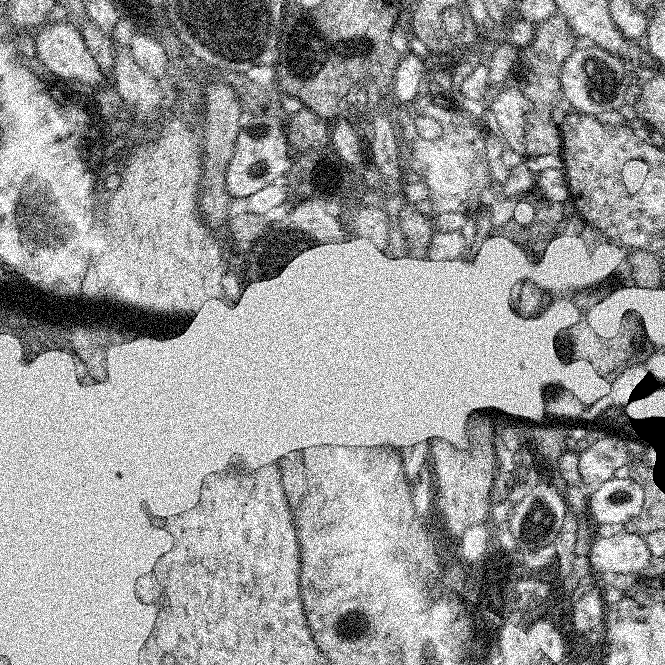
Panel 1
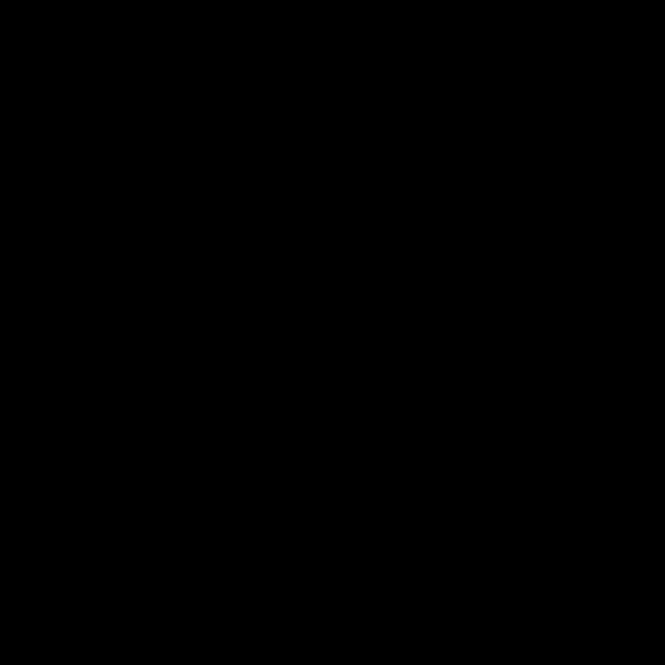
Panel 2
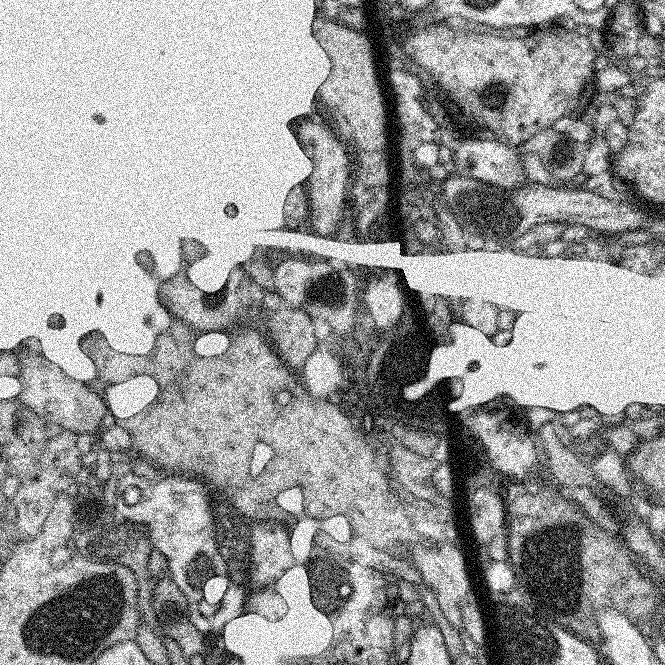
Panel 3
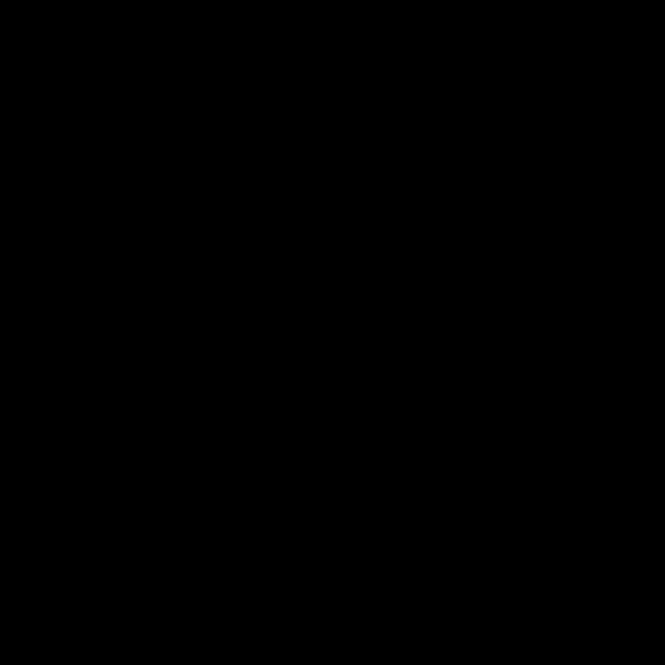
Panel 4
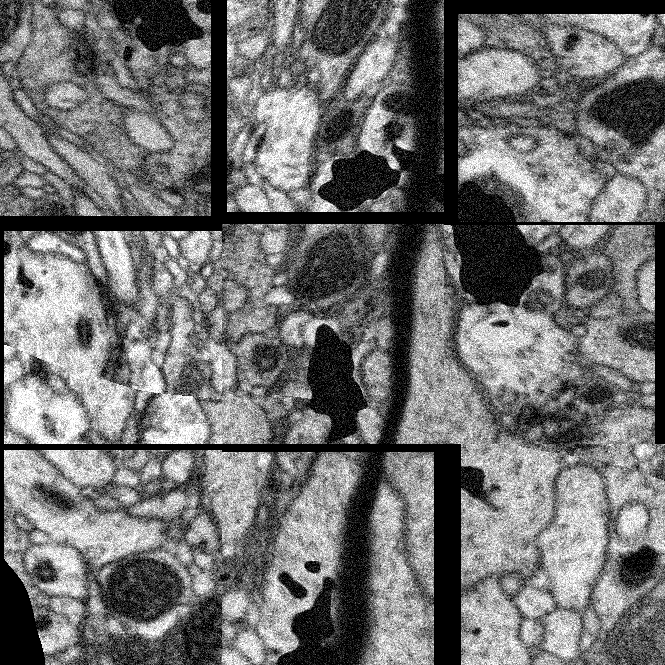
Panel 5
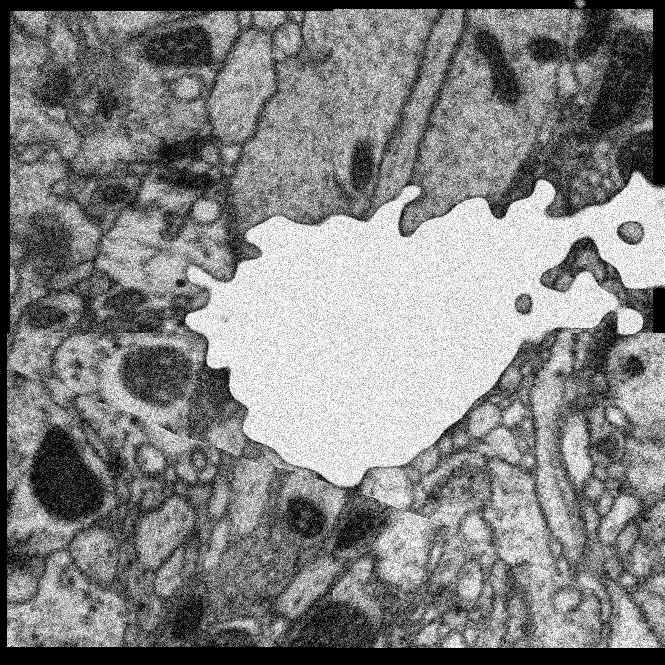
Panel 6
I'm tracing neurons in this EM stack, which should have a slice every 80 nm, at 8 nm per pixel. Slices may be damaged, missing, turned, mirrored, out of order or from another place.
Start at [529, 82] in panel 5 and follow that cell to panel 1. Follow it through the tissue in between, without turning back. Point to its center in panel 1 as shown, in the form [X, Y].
[60, 47]

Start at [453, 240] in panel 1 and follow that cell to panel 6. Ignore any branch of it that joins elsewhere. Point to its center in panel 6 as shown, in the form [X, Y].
[484, 417]

